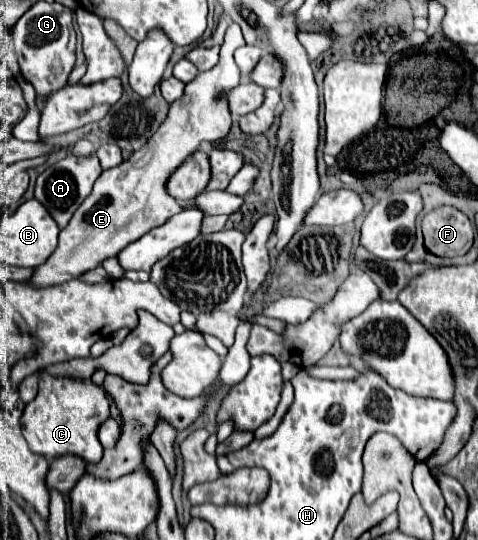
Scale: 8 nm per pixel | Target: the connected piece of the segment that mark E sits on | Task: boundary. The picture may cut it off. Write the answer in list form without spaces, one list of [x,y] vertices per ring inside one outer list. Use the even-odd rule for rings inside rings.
[[[232,23],[220,47],[220,61],[210,71],[198,73],[190,83],[186,83],[184,95],[170,105],[166,123],[162,123],[158,133],[150,137],[140,151],[136,151],[118,167],[104,169],[100,173],[92,187],[92,193],[74,211],[70,223],[60,231],[60,243],[56,251],[48,257],[46,263],[34,269],[32,277],[26,279],[28,285],[52,287],[76,279],[86,271],[96,269],[104,259],[118,255],[118,251],[140,239],[152,227],[166,223],[170,215],[182,211],[178,201],[166,193],[166,179],[188,155],[192,155],[200,147],[200,143],[214,143],[228,135],[232,125],[230,111],[226,107],[226,101],[216,99],[216,95],[240,83],[240,69],[234,63],[234,51],[240,45],[244,45],[240,25]]]

